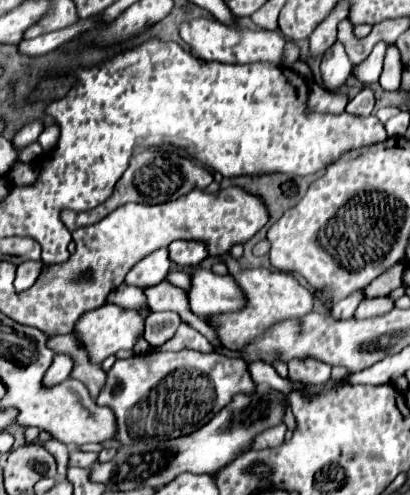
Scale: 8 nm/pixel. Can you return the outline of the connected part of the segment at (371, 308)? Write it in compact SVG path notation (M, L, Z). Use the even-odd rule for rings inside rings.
M373 298L373 300L365 300L365 312L363 318L375 318L375 316L383 316L387 312L393 310L393 300L391 298Z

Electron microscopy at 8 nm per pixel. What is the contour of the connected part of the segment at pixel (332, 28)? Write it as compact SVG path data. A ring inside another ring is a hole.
M339 2L337 8L315 28L309 37L310 50L315 56L321 56L325 50L335 42L335 34L337 34L337 24L347 18L349 14L349 4L347 2Z

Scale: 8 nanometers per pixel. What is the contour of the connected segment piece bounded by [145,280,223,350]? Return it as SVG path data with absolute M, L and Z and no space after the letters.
M163 280L161 284L145 290L145 296L147 296L149 308L151 308L153 312L161 312L161 310L177 312L183 322L188 323L199 331L215 347L219 347L219 350L223 348L223 344L219 341L214 329L207 325L202 318L196 316L189 310L189 296L187 296L185 290L181 290L181 288L173 286L171 282Z

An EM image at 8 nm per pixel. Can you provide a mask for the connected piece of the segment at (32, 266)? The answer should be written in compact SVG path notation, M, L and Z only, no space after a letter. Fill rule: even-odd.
M27 261L19 264L14 280L16 291L21 292L29 289L36 282L42 266L42 261Z

